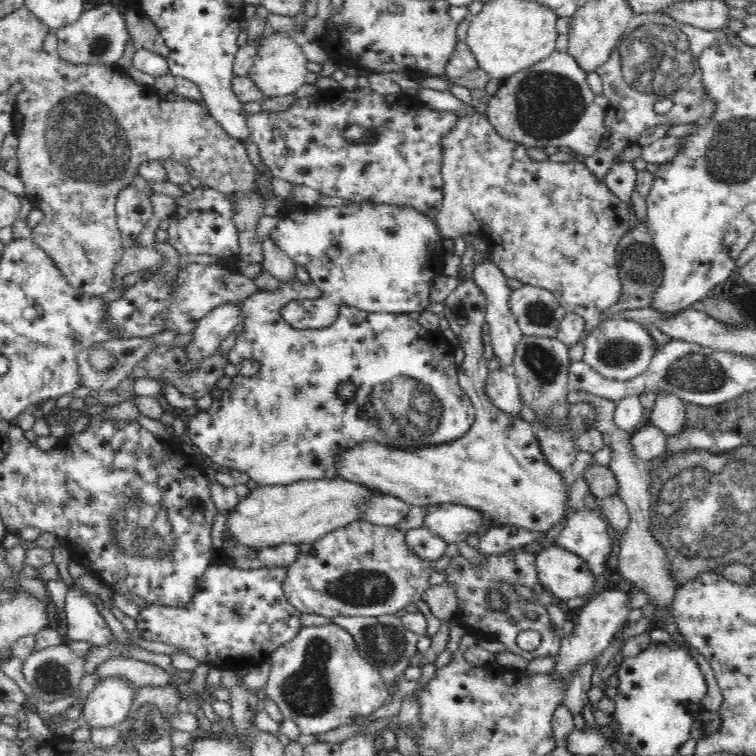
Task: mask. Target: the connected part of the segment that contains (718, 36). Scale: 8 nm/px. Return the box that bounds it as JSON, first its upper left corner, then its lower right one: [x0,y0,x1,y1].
[584,11,729,183]

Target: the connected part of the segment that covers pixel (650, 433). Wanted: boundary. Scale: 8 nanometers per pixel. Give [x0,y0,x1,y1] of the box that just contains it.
[630,423,668,461]

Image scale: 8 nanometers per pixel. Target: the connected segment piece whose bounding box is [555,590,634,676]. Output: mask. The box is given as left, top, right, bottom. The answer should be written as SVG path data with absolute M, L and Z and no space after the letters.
M606 590L591 599L577 613L574 614L575 628L571 635L562 639L559 652L559 661L555 672L561 676L571 676L580 664L596 660L596 656L606 650L616 634L622 632L630 623L629 615L634 610L631 608L630 592L622 590Z

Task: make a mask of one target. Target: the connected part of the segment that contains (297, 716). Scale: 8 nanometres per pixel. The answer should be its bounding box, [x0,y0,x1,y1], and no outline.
[262,624,389,734]

